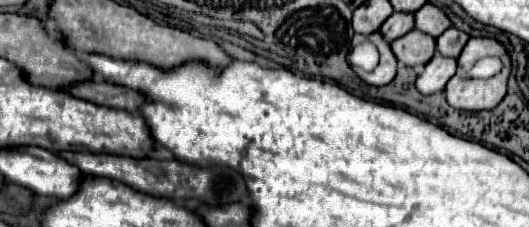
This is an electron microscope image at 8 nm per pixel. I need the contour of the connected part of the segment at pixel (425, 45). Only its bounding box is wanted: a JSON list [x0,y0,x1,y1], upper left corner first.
[391,29,435,67]

